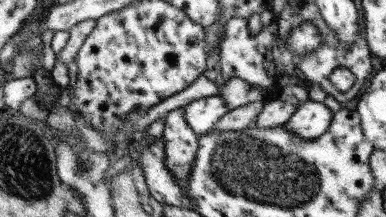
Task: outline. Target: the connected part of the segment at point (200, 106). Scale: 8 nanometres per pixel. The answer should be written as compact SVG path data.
M218 95L191 100L184 107L184 118L196 136L208 133L213 124L227 110L225 102Z

